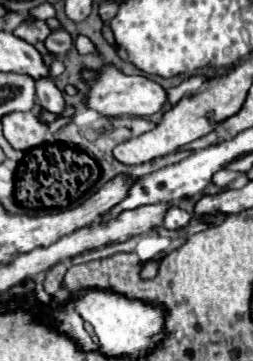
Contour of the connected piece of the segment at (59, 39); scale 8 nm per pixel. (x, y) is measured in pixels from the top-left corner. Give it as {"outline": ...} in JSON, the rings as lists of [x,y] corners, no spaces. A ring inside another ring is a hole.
{"outline":[[[52,30],[50,38],[46,38],[44,46],[60,58],[60,56],[64,56],[64,54],[68,52],[68,48],[72,46],[72,38],[70,38],[70,34],[68,34],[66,30]]]}

